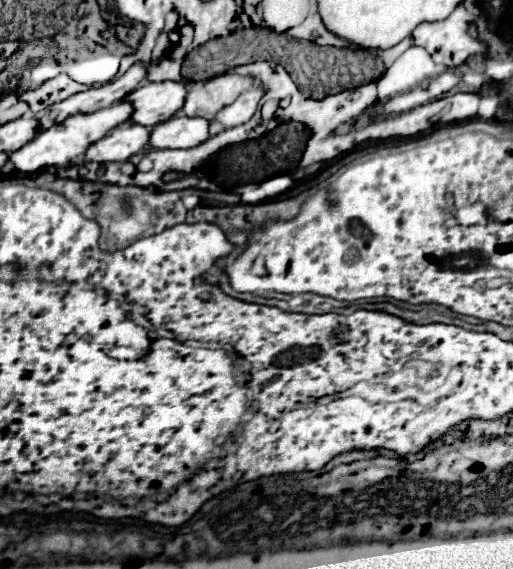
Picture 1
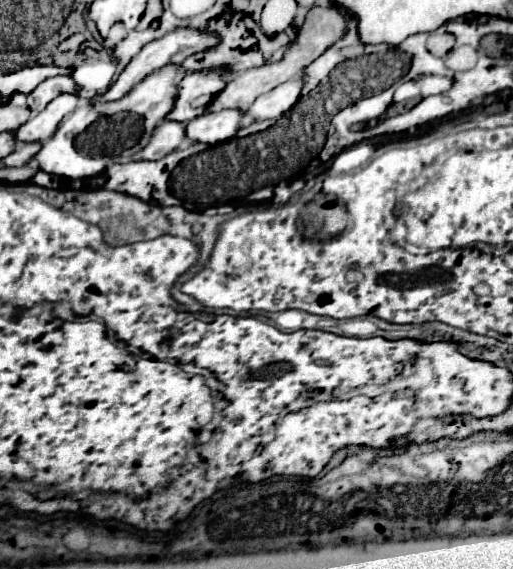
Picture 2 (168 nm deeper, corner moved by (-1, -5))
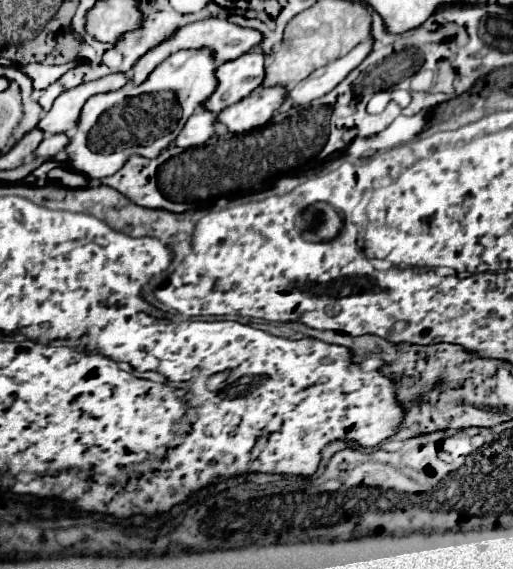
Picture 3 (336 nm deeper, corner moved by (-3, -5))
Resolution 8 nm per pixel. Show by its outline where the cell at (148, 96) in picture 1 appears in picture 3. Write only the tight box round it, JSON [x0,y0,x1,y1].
[203,49,265,113]

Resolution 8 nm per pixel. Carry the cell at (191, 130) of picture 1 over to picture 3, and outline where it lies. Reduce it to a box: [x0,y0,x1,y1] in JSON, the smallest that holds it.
[217,87,287,133]

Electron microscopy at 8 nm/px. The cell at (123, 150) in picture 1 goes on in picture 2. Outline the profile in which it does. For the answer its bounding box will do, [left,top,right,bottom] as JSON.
[137,121,187,159]

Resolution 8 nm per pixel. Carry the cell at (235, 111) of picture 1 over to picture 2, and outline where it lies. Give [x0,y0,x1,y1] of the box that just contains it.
[245,77,303,119]

